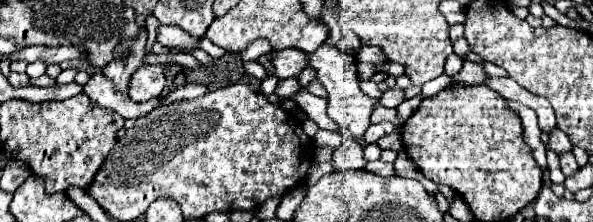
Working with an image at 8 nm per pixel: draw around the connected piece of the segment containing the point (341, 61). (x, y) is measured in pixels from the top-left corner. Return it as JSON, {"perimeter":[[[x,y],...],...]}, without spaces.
{"perimeter":[[[322,45],[320,49],[316,49],[310,57],[310,65],[316,69],[318,73],[318,81],[324,85],[324,89],[328,91],[328,117],[334,119],[340,127],[348,129],[356,139],[362,137],[362,133],[367,130],[370,125],[370,115],[372,115],[372,109],[380,103],[382,107],[398,107],[402,101],[404,101],[404,91],[400,87],[392,87],[388,91],[382,93],[380,101],[378,99],[372,99],[368,95],[364,95],[358,87],[358,81],[356,81],[356,69],[352,67],[352,61],[354,57],[350,55],[344,55],[342,51],[338,51],[336,47],[330,47],[330,45]]]}

